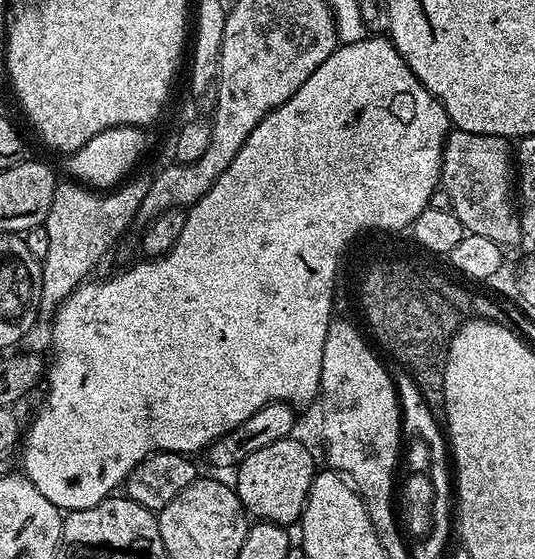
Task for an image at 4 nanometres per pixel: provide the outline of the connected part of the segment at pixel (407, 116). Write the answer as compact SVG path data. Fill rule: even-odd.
M367 37L356 41L354 44L343 43L335 47L334 52L318 66L316 73L312 73L312 77L308 77L308 81L304 81L304 85L300 85L300 89L296 89L296 93L292 93L292 97L288 97L288 101L284 101L284 105L280 105L275 111L264 116L260 121L260 125L256 125L256 129L252 129L248 141L244 141L240 153L236 153L236 157L232 161L232 165L228 165L228 169L224 169L224 173L220 173L220 177L212 185L212 189L208 189L208 193L204 197L200 197L200 201L196 201L193 207L186 211L184 230L180 232L180 238L176 240L176 245L172 245L172 249L167 255L161 255L158 259L143 258L141 260L142 263L132 264L127 271L122 271L119 275L112 276L111 279L91 278L89 281L81 283L58 306L58 310L52 316L54 324L50 327L50 347L54 350L54 356L48 359L48 370L44 375L46 400L43 401L42 408L35 413L34 420L30 423L30 428L27 431L25 428L24 438L20 443L20 448L22 447L21 474L30 479L32 485L36 485L36 489L40 489L40 493L44 493L44 497L48 497L48 501L52 501L52 505L56 505L63 512L69 513L79 511L80 509L92 509L92 505L100 505L100 501L111 498L117 492L114 490L117 487L119 490L125 484L127 477L134 472L136 465L150 455L156 455L160 451L176 451L179 455L184 456L194 453L190 451L202 453L205 452L212 441L216 441L224 433L236 429L236 425L248 421L248 417L252 417L252 413L256 413L264 405L279 401L291 405L310 403L313 399L315 402L319 398L320 384L322 382L324 337L328 337L328 329L332 322L330 314L334 311L334 282L338 279L338 262L341 261L342 254L346 251L346 246L357 235L362 235L365 231L402 231L405 227L407 230L416 221L416 217L420 217L420 213L424 213L424 209L430 206L430 198L434 191L440 187L442 151L445 149L446 138L451 130L452 124L448 113L444 109L444 105L419 81L416 73L412 73L412 69L408 69L404 57L400 57L400 53L394 48L394 43L390 38Z

